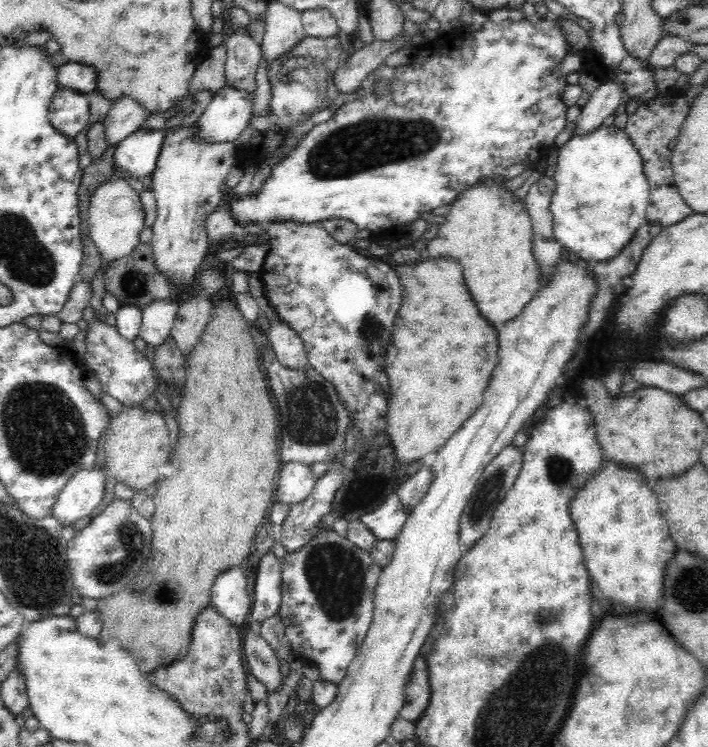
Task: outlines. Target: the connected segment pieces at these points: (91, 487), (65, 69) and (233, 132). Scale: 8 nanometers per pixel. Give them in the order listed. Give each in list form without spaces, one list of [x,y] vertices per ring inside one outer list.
[[[98,468],[78,470],[58,493],[52,516],[64,527],[90,517],[105,497],[106,483],[104,472]]]
[[[68,62],[57,70],[56,82],[58,89],[70,89],[90,96],[97,88],[97,73],[91,66]]]
[[[227,84],[224,86],[221,92],[214,94],[212,102],[195,122],[195,138],[203,144],[234,142],[253,114],[253,100],[248,93]]]

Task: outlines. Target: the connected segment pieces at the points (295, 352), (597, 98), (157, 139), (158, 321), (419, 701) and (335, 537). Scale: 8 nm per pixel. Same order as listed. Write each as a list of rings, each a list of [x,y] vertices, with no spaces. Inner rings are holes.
[[[277,317],[270,322],[269,333],[266,335],[276,359],[282,365],[290,369],[303,369],[307,366],[307,354],[302,339],[288,324]]]
[[[615,80],[602,81],[597,90],[591,94],[588,103],[581,108],[580,114],[575,121],[573,136],[584,136],[596,130],[608,116],[622,104],[624,88],[621,82]]]
[[[138,128],[123,138],[113,154],[115,177],[117,172],[123,172],[130,178],[150,176],[156,166],[163,140],[163,130],[144,128]]]
[[[168,298],[168,301],[154,300],[142,310],[139,335],[145,340],[150,350],[160,346],[170,337],[171,328],[182,301],[184,300],[172,298]]]
[[[418,655],[405,688],[405,702],[399,716],[416,723],[430,702],[429,672],[425,657]]]
[[[321,527],[318,530],[318,534],[308,542],[304,544],[300,550],[296,552],[288,553],[284,556],[283,562],[281,564],[281,604],[278,610],[278,616],[282,619],[282,622],[285,626],[285,637],[288,639],[288,642],[291,644],[292,652],[299,656],[305,663],[314,665],[318,670],[320,670],[320,677],[324,681],[328,681],[334,684],[338,684],[347,673],[348,665],[352,662],[352,659],[355,657],[357,650],[360,648],[360,645],[363,643],[363,640],[368,632],[370,623],[373,619],[374,612],[374,591],[380,574],[382,574],[383,567],[377,565],[372,558],[372,555],[367,550],[362,550],[357,548],[353,542],[350,542],[346,537],[342,537],[336,533],[332,528],[325,529]]]

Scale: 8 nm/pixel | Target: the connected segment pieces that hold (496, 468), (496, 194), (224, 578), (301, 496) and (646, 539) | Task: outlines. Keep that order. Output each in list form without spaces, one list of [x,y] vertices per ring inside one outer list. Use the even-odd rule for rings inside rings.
[[[508,445],[493,458],[485,467],[484,473],[477,480],[469,504],[464,508],[459,522],[459,541],[466,546],[474,546],[476,541],[489,529],[492,516],[498,509],[500,502],[504,501],[506,493],[512,488],[516,477],[520,475],[523,466],[523,451],[516,446]]]
[[[486,178],[464,192],[457,198],[452,208],[446,214],[447,220],[439,225],[439,232],[433,240],[427,242],[424,256],[429,258],[456,258],[458,264],[464,268],[464,282],[476,302],[480,316],[486,318],[494,329],[498,330],[511,322],[535,297],[541,286],[541,274],[532,254],[532,223],[525,201],[516,201],[512,191],[502,187],[506,179]]]
[[[234,566],[220,575],[211,589],[211,605],[233,625],[248,625],[252,601],[248,594],[248,580],[241,568]]]
[[[300,462],[282,464],[275,490],[276,502],[286,503],[290,507],[304,502],[315,482],[310,466]]]
[[[603,460],[601,470],[594,477],[588,478],[588,482],[576,492],[576,497],[569,505],[568,513],[574,521],[588,572],[598,582],[602,594],[612,602],[620,604],[622,608],[654,612],[662,600],[664,568],[666,568],[666,562],[674,556],[676,544],[669,533],[668,523],[660,513],[660,501],[655,491],[652,491],[652,498],[650,498],[650,492],[644,490],[646,478],[632,470],[630,470],[630,476],[624,476],[624,474],[621,468]]]

